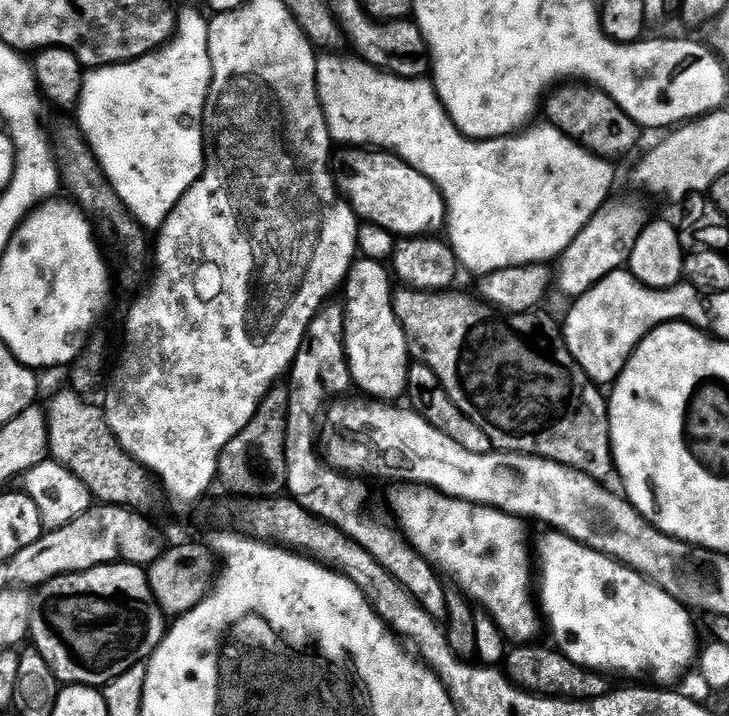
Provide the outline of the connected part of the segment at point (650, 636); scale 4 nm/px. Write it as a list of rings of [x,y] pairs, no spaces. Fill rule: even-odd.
[[[552,530],[549,533],[544,540],[544,549],[541,552],[539,549],[538,552],[539,563],[540,560],[544,563],[538,568],[538,600],[542,605],[547,627],[548,624],[552,627],[552,636],[556,639],[555,647],[575,664],[582,664],[601,674],[625,672],[628,676],[640,676],[645,672],[657,680],[653,680],[657,685],[675,685],[672,683],[691,664],[693,667],[698,656],[696,628],[688,617],[689,609],[625,564],[571,540],[563,532]]]

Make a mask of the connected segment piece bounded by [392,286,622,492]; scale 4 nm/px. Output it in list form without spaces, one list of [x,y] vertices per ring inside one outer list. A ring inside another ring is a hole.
[[[407,286],[397,287],[393,291],[392,305],[394,306],[394,314],[396,315],[396,321],[404,330],[404,336],[408,340],[408,350],[411,359],[430,366],[430,370],[434,370],[434,374],[438,374],[438,382],[442,382],[446,394],[450,394],[450,402],[454,402],[454,406],[458,406],[458,410],[462,410],[462,414],[466,414],[471,418],[474,426],[482,426],[486,438],[491,439],[493,449],[502,452],[523,452],[525,456],[541,456],[547,460],[565,464],[574,470],[585,472],[587,476],[597,480],[603,488],[609,488],[611,492],[620,492],[622,488],[620,473],[617,472],[616,461],[612,458],[612,439],[608,433],[608,401],[605,393],[600,393],[603,391],[597,385],[591,383],[581,368],[576,365],[576,360],[566,346],[557,321],[555,324],[550,317],[544,316],[540,320],[540,329],[536,329],[534,321],[528,320],[532,318],[512,318],[509,319],[512,321],[507,324],[504,321],[507,319],[497,309],[493,308],[491,304],[485,304],[483,300],[475,295],[472,295],[473,297],[467,296],[464,292],[456,291],[424,292],[420,288],[409,288]]]

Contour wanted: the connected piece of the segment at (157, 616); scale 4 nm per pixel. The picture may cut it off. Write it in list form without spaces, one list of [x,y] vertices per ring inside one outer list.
[[[117,562],[115,564],[100,564],[97,568],[91,568],[85,572],[65,572],[63,576],[55,576],[53,580],[39,585],[32,596],[32,617],[28,630],[31,643],[36,643],[33,644],[35,652],[42,654],[42,658],[46,658],[46,666],[50,666],[50,670],[54,670],[61,685],[84,684],[88,688],[103,689],[104,685],[114,682],[114,678],[118,678],[118,674],[126,674],[126,670],[144,664],[150,659],[156,647],[164,641],[164,633],[168,631],[169,627],[169,621],[165,617],[162,606],[158,604],[150,590],[147,571],[138,564]]]

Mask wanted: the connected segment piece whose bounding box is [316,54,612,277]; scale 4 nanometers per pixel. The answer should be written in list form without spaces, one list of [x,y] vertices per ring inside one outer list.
[[[324,54],[316,62],[316,89],[320,95],[320,105],[324,111],[324,121],[328,124],[328,130],[333,141],[341,140],[344,146],[371,146],[376,150],[383,150],[389,154],[395,154],[405,164],[416,168],[439,192],[444,200],[446,209],[446,239],[456,252],[459,267],[468,272],[476,272],[477,277],[489,276],[494,270],[506,270],[510,266],[526,266],[527,264],[543,264],[559,257],[560,253],[567,250],[572,239],[580,233],[590,222],[590,218],[601,206],[609,203],[608,191],[612,188],[612,172],[608,169],[607,159],[595,156],[593,152],[587,152],[581,144],[575,144],[566,134],[551,126],[544,128],[529,127],[515,136],[502,136],[498,140],[474,140],[471,136],[456,129],[456,124],[448,116],[448,111],[440,103],[436,96],[436,89],[427,79],[407,80],[404,74],[381,72],[374,65],[368,64],[359,58],[348,56],[336,56],[340,54]]]

